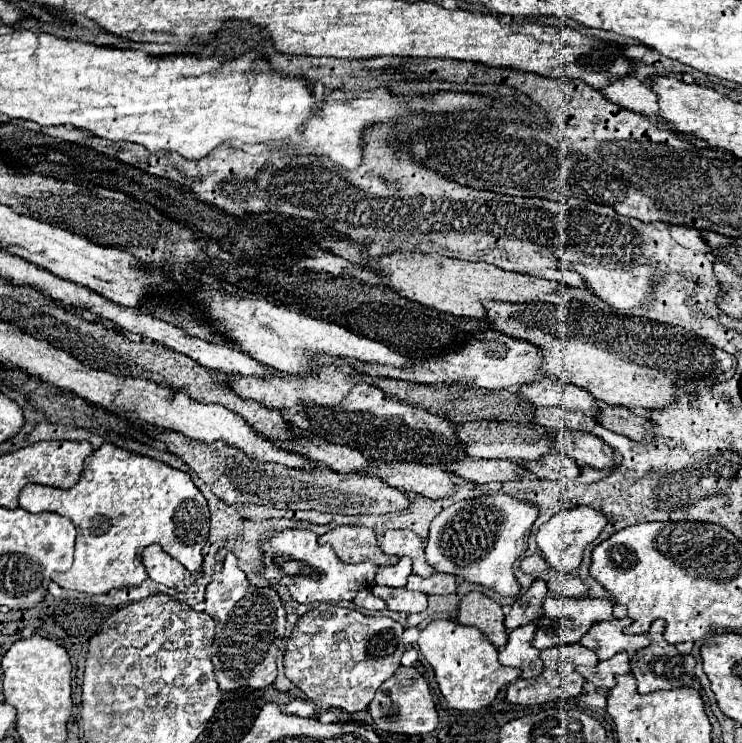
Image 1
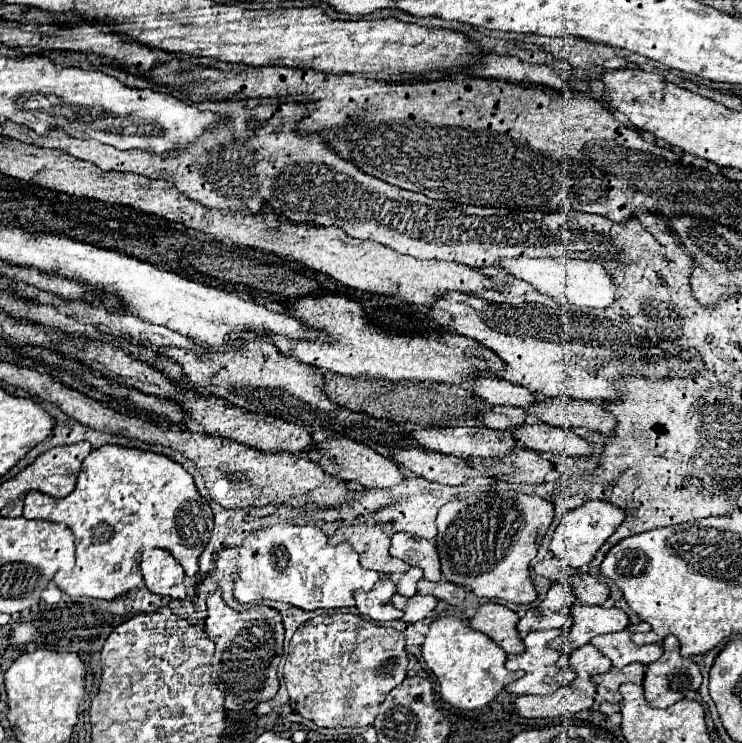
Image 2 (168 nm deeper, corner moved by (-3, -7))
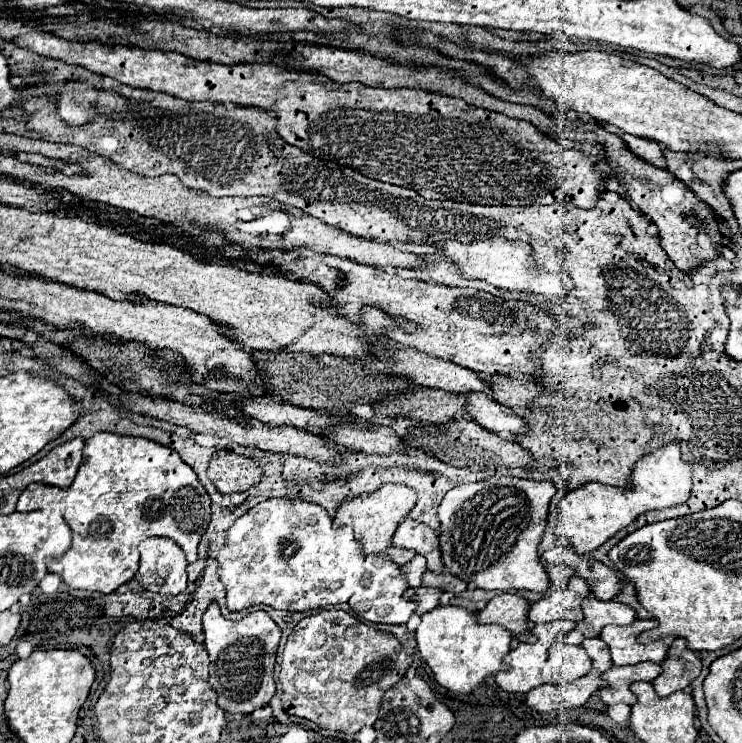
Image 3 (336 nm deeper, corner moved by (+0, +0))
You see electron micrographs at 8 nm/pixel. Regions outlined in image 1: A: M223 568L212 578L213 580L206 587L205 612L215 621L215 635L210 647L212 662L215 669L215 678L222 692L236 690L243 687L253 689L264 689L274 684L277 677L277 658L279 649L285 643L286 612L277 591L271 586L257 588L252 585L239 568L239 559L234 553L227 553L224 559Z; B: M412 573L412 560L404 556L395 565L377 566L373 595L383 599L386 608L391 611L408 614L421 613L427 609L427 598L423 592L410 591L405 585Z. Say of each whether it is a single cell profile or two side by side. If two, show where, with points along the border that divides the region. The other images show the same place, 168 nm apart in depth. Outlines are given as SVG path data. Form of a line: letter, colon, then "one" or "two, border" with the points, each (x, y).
A: one
B: two, border (375, 584), (390, 586), (404, 587)

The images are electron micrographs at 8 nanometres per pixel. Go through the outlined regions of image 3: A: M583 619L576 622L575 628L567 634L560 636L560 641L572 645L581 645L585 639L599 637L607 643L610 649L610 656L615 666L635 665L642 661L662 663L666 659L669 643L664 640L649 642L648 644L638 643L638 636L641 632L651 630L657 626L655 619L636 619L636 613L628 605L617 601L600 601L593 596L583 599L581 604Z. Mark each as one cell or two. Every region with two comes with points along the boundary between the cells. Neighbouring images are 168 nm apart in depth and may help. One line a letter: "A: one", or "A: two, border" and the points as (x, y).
A: two, border (636, 619), (622, 625), (609, 623), (598, 635)

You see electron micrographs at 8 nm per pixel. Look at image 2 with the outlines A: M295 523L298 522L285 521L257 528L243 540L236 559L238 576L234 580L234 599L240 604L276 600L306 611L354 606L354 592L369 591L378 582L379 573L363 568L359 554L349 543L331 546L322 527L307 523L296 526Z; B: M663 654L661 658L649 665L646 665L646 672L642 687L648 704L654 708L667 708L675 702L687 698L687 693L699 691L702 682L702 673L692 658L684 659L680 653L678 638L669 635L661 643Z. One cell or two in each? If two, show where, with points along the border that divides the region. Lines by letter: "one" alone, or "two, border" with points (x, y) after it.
A: one
B: one

